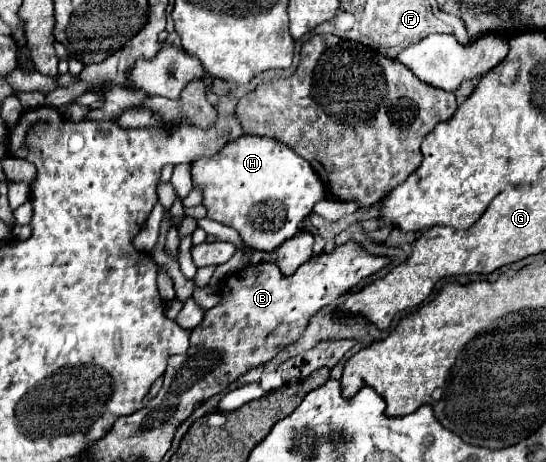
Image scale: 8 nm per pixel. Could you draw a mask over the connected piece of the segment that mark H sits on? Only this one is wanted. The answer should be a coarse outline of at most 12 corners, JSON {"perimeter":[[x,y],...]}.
{"perimeter":[[243,135],[191,171],[207,217],[273,251],[325,197],[281,141]]}

